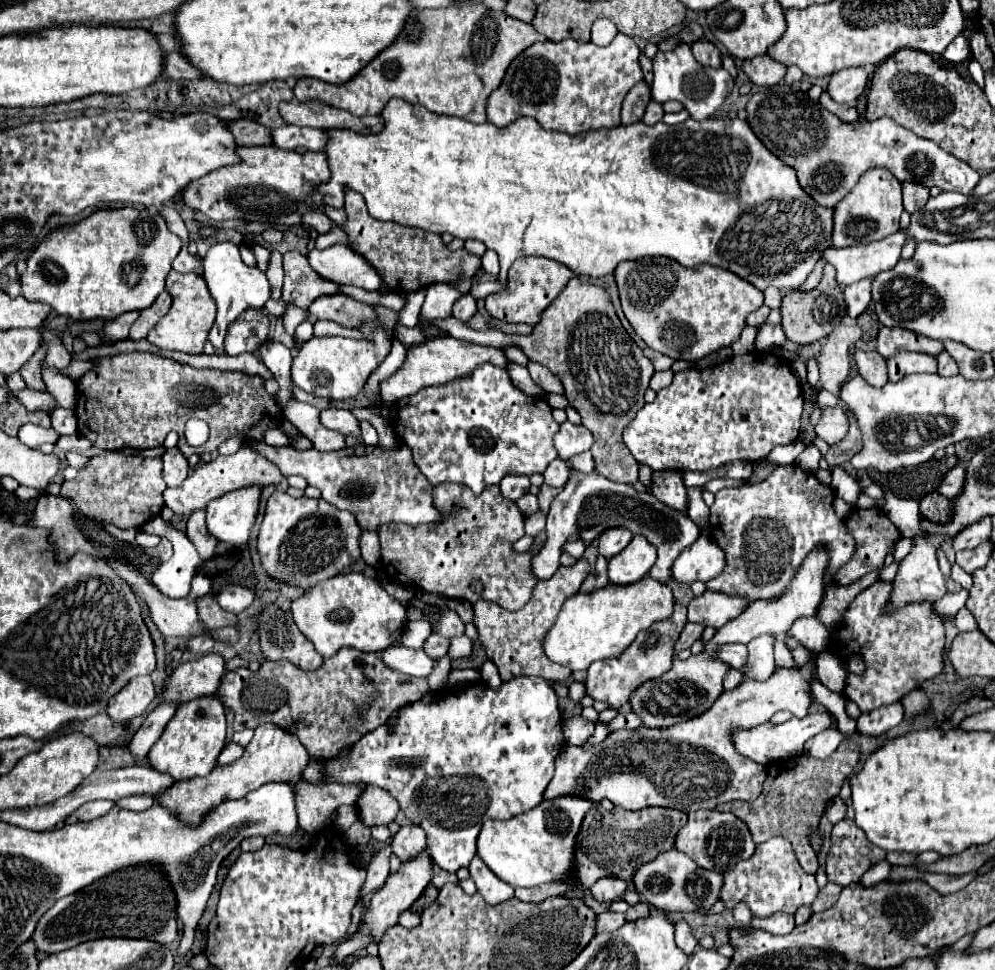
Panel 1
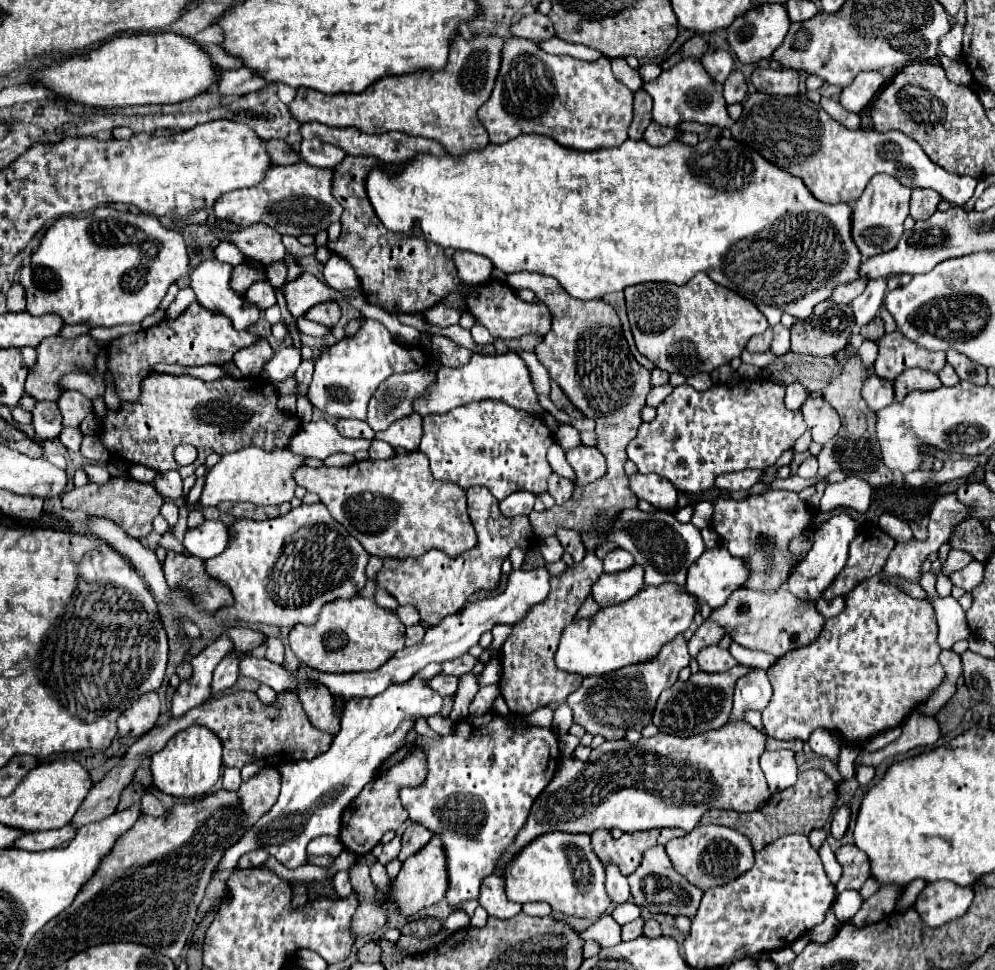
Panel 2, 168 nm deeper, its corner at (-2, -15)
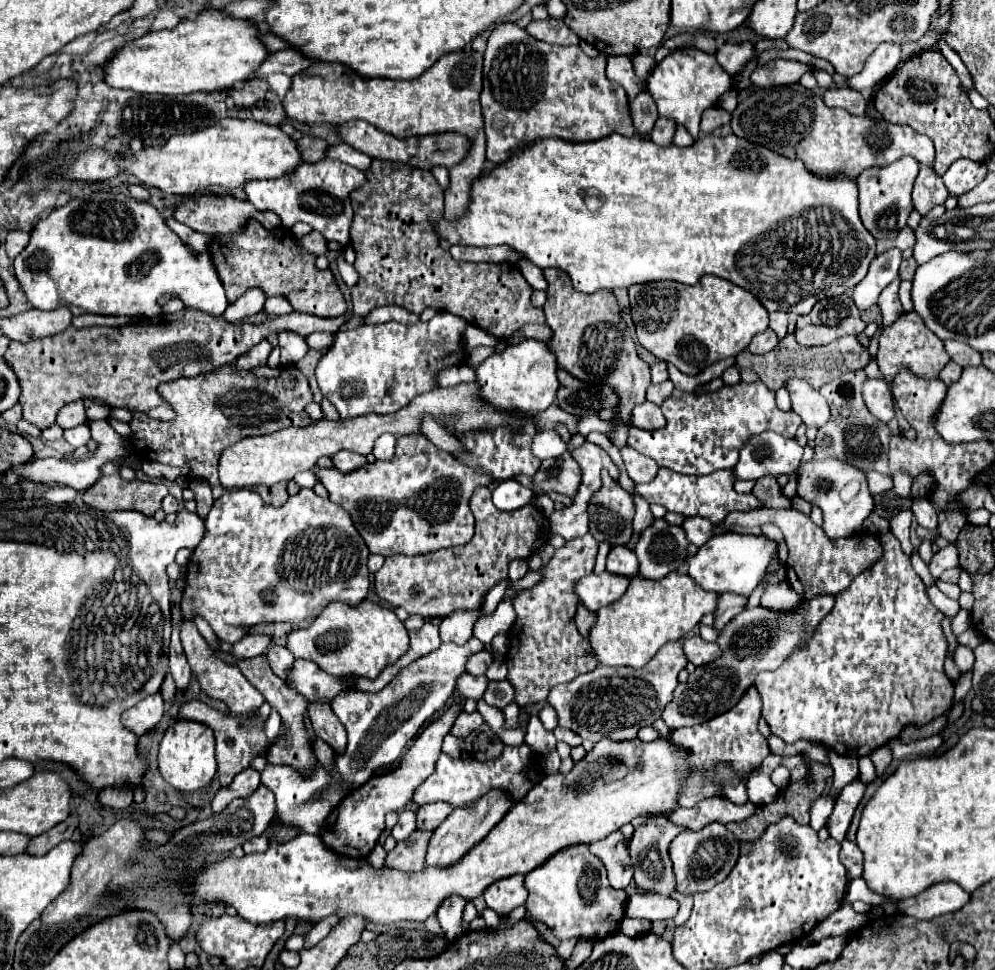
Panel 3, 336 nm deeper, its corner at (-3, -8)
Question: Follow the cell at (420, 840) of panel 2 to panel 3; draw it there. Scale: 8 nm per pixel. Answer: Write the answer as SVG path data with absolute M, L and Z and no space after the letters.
M434 801L426 803L418 809L418 829L436 829L450 813L454 811L454 805L446 805L446 801Z

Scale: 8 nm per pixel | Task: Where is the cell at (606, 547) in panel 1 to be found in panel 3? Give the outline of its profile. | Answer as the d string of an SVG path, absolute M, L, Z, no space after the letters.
M612 547L606 563L606 571L614 575L624 575L624 577L636 577L638 575L638 559L634 551L628 547Z

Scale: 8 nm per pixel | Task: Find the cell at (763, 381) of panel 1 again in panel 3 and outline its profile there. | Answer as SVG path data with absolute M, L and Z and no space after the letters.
M758 381L752 385L736 383L726 385L720 391L694 395L674 389L662 403L666 427L658 431L630 429L628 445L638 453L652 457L660 467L672 469L682 475L708 475L718 469L732 469L738 463L738 451L750 435L762 431L776 431L784 437L796 437L796 429L802 419L794 411L780 411L774 403L774 393Z

